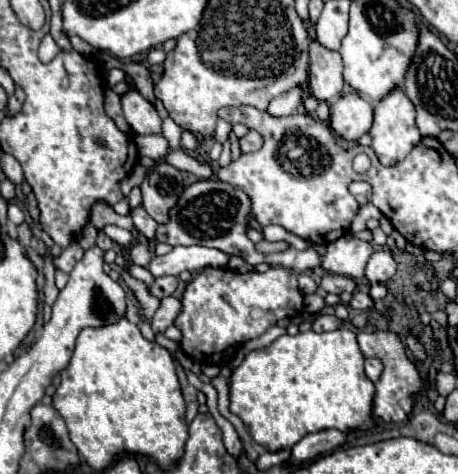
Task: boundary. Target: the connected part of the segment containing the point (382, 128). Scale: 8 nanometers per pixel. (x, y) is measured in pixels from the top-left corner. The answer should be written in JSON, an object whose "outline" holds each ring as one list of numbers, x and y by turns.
{"outline":[[402,88,392,90,374,106,374,124,370,128,372,136,372,148,378,156,378,160,384,166,392,166,408,156,408,152,420,142,422,134,418,134,416,122,414,122,414,106,410,106,410,98,406,98,406,92]]}

